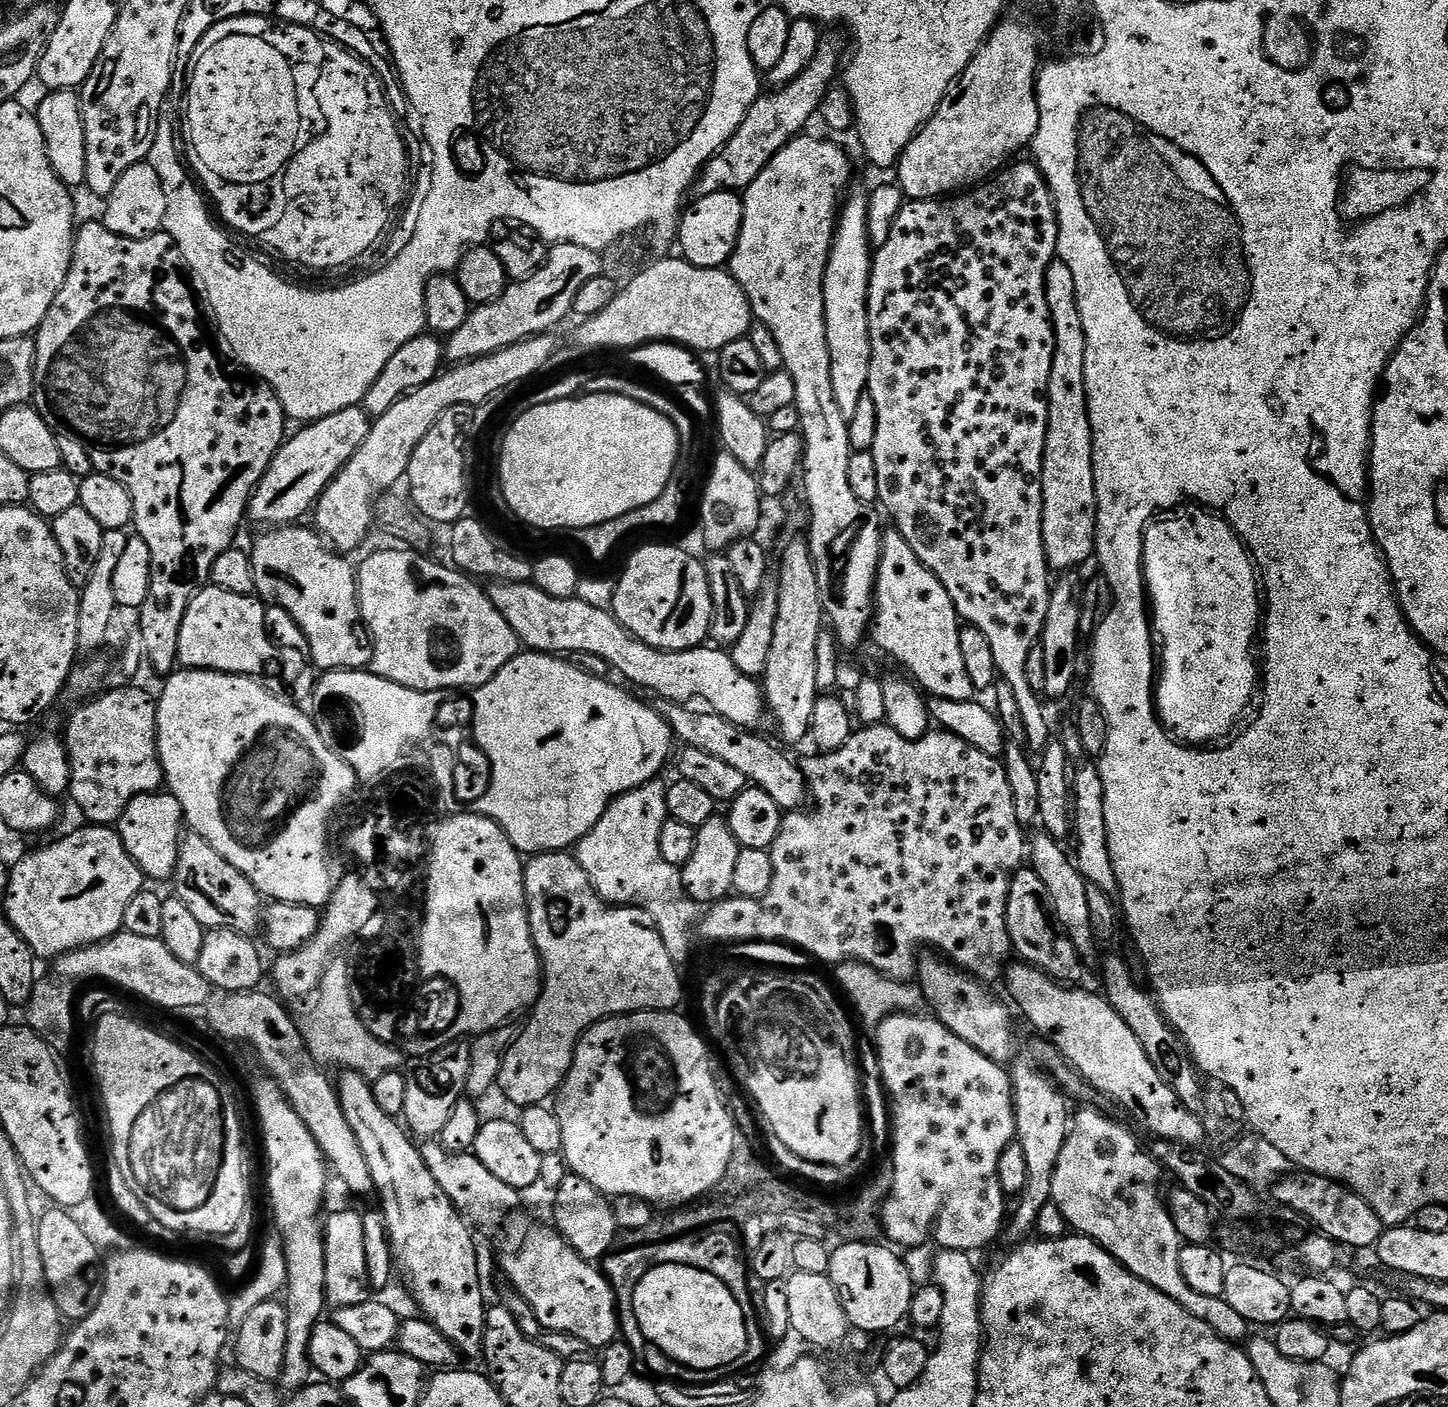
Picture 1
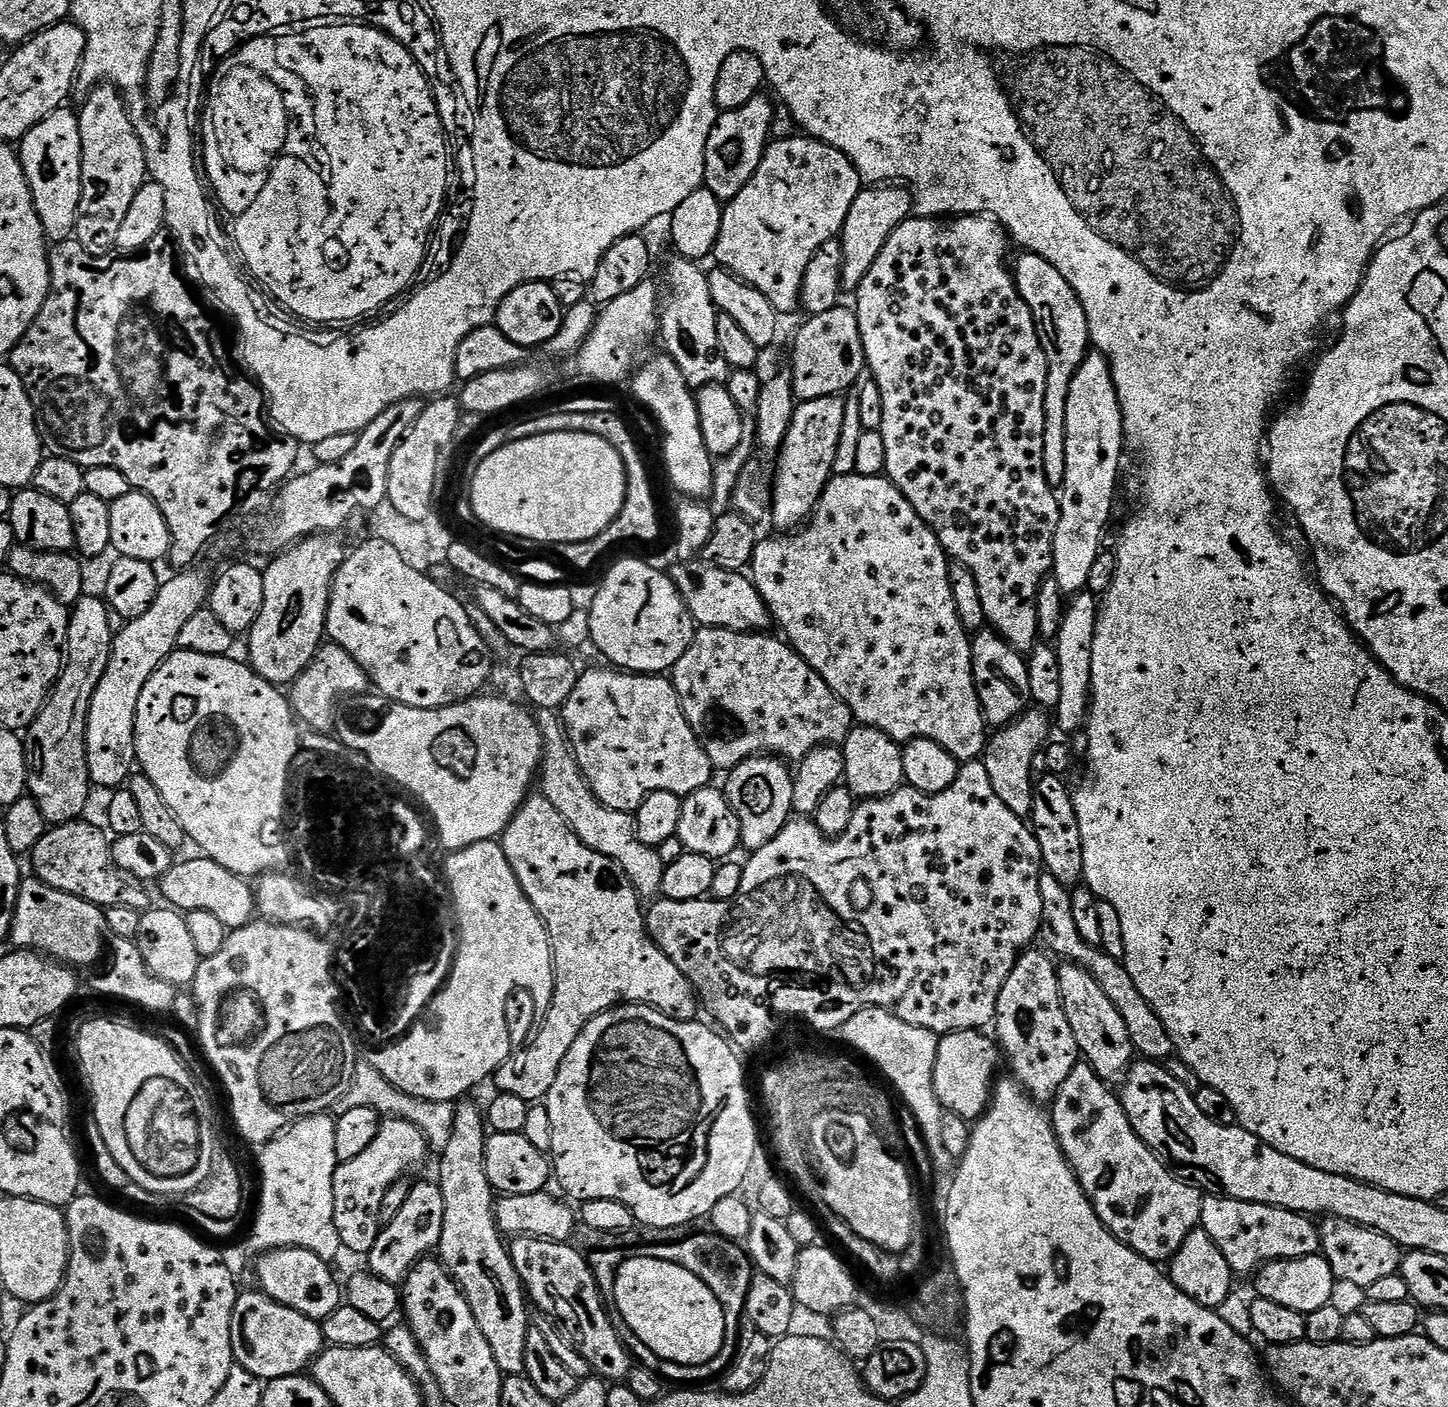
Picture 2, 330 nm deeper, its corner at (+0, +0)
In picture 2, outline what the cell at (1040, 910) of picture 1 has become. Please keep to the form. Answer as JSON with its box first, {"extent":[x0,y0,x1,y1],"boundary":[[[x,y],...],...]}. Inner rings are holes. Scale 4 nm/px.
{"extent":[1056,963,1134,1085],"boundary":[[[1061,963],[1056,973],[1062,1006],[1066,1010],[1066,1022],[1070,1022],[1070,1030],[1074,1030],[1081,1057],[1100,1075],[1105,1084],[1119,1085],[1134,1063],[1134,1049],[1130,1030],[1126,1030],[1126,1022],[1122,1022],[1118,1006],[1106,998],[1102,986],[1079,964]]]}

